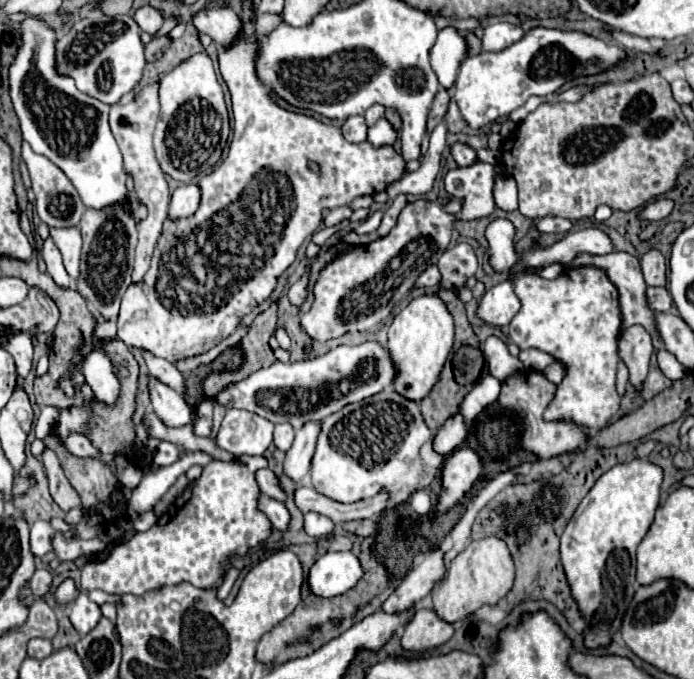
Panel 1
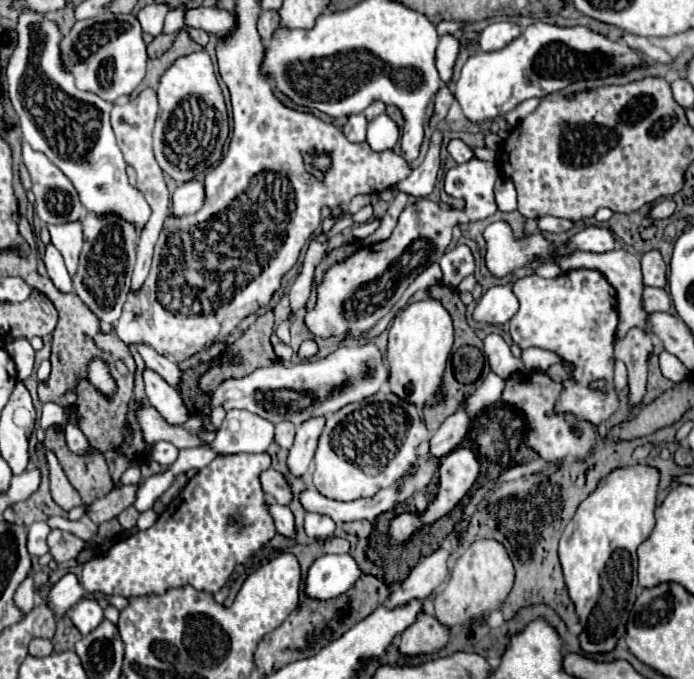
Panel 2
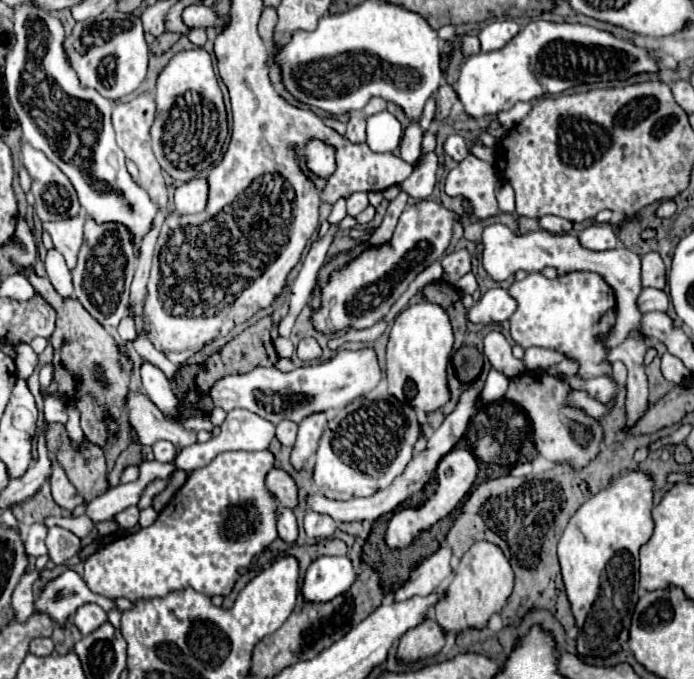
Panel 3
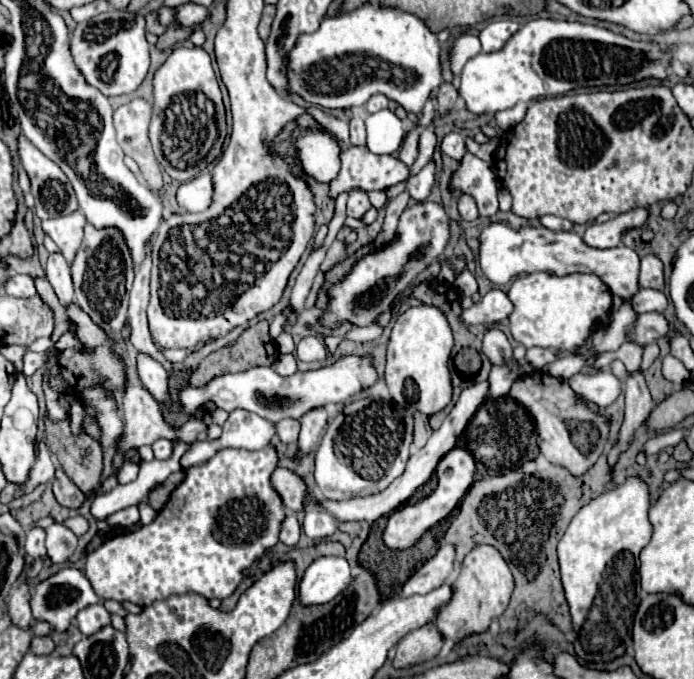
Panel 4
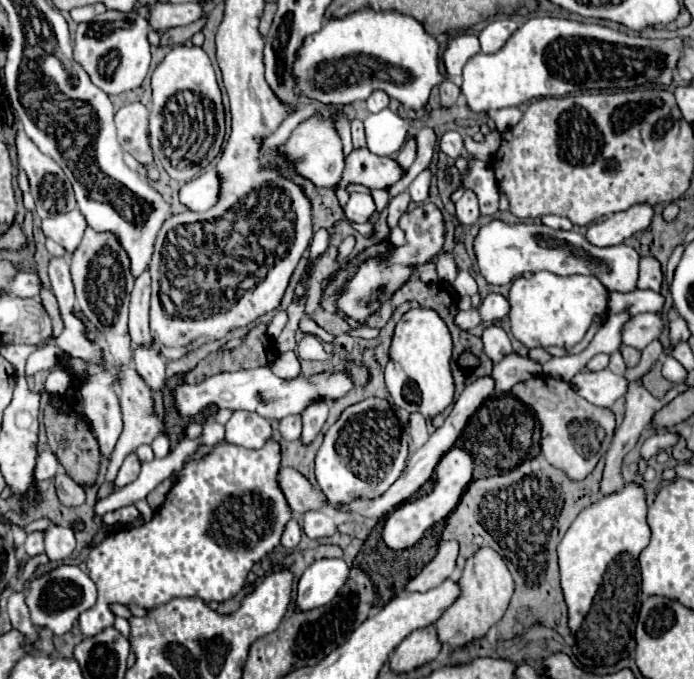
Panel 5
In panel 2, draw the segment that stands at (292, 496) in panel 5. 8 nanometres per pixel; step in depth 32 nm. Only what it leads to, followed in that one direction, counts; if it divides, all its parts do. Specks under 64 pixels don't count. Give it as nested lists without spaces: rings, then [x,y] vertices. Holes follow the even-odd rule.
[[[272,468],[264,470],[260,482],[262,482],[262,490],[264,490],[266,498],[274,498],[278,504],[284,504],[284,506],[292,500],[292,492],[280,472],[276,472]]]

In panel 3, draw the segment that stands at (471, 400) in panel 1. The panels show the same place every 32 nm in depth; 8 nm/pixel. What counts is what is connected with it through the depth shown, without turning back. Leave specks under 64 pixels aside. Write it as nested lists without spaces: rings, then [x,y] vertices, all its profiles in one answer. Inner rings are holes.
[[[490,370],[490,374],[488,374],[488,378],[486,378],[486,382],[484,382],[474,406],[480,408],[484,404],[500,400],[504,396],[506,388],[508,388],[508,378],[504,374],[500,374],[500,372],[496,372],[496,370]]]

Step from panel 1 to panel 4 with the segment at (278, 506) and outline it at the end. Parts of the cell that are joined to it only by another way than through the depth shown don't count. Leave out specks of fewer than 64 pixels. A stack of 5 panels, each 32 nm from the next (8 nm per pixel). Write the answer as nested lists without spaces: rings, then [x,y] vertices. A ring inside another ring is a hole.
[[[286,510],[286,518],[282,520],[282,530],[280,530],[280,540],[286,546],[296,546],[300,538],[300,526],[294,514],[290,514],[290,510]]]

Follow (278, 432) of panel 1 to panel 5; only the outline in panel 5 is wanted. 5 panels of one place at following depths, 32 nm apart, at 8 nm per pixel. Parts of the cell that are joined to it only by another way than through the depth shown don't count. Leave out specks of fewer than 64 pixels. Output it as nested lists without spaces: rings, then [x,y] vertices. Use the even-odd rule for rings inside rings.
[[[288,416],[288,418],[280,420],[278,430],[280,430],[280,434],[282,434],[284,440],[298,440],[300,438],[300,432],[302,432],[300,416]]]

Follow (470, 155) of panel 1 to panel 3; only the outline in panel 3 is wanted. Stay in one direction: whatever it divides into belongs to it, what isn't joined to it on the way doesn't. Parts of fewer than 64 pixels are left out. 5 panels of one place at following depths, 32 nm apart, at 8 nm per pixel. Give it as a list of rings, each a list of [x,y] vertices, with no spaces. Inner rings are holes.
[[[450,136],[448,140],[446,140],[446,144],[444,144],[444,150],[446,150],[446,154],[448,156],[452,156],[456,162],[462,162],[468,154],[470,154],[470,150],[468,150],[468,144],[464,142],[464,138],[460,138],[460,136]]]

